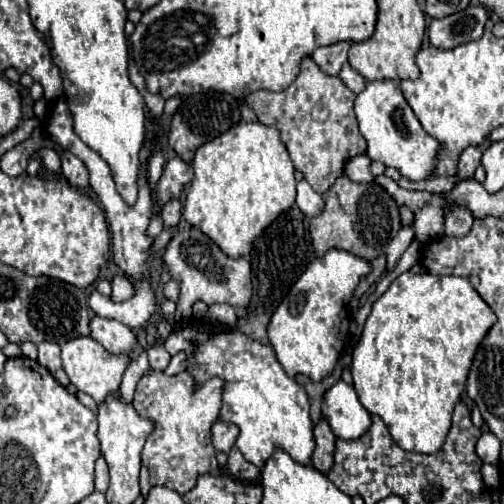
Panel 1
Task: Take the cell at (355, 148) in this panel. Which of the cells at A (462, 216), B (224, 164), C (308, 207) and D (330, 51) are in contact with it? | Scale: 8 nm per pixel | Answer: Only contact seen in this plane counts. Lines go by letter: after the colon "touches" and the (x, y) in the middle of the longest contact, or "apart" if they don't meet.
A: apart
B: touches (281, 140)
C: touches (312, 187)
D: touches (321, 68)

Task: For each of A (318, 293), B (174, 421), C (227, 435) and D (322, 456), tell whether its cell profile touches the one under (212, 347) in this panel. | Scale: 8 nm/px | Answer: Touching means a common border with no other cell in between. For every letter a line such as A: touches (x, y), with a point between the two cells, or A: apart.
A: touches (279, 361)
B: touches (204, 383)
C: touches (235, 425)
D: touches (314, 443)

